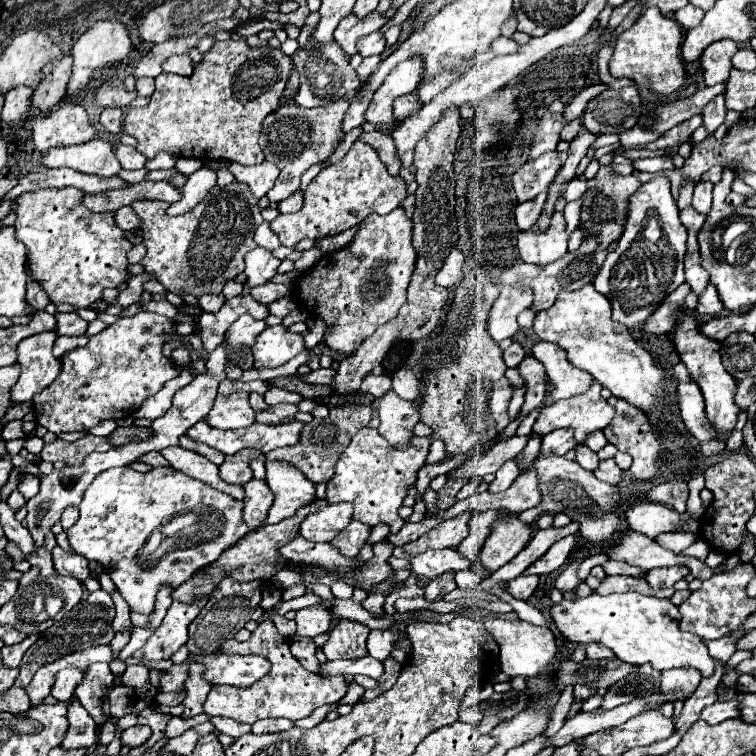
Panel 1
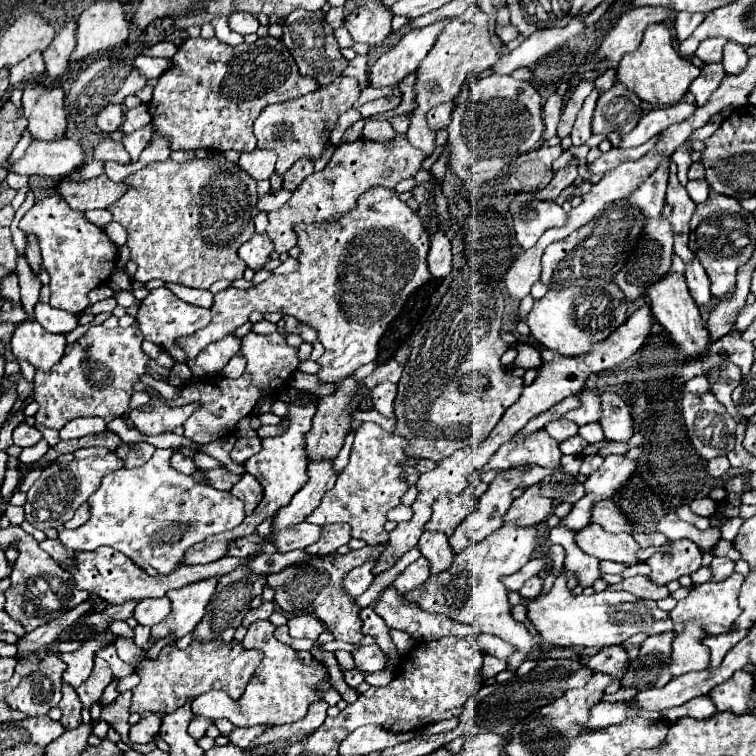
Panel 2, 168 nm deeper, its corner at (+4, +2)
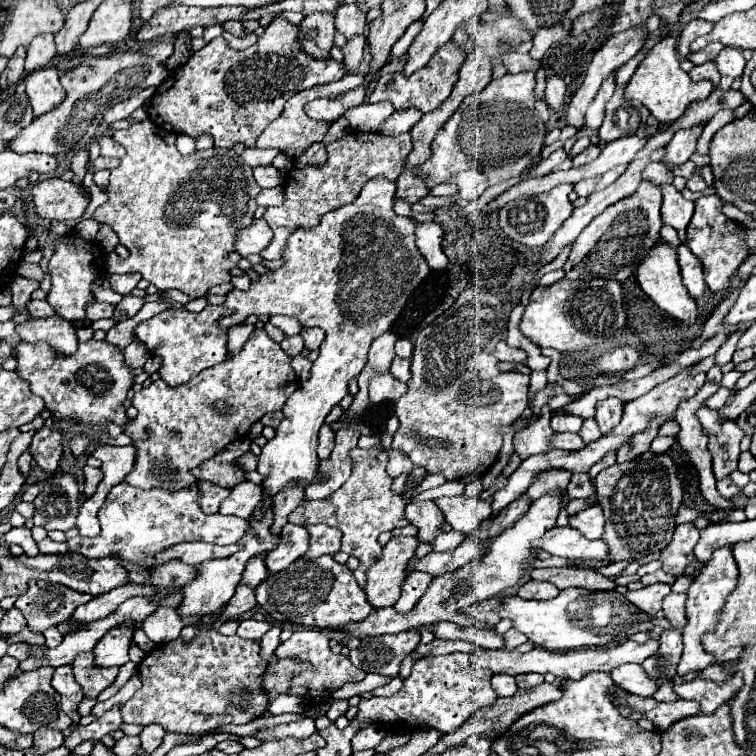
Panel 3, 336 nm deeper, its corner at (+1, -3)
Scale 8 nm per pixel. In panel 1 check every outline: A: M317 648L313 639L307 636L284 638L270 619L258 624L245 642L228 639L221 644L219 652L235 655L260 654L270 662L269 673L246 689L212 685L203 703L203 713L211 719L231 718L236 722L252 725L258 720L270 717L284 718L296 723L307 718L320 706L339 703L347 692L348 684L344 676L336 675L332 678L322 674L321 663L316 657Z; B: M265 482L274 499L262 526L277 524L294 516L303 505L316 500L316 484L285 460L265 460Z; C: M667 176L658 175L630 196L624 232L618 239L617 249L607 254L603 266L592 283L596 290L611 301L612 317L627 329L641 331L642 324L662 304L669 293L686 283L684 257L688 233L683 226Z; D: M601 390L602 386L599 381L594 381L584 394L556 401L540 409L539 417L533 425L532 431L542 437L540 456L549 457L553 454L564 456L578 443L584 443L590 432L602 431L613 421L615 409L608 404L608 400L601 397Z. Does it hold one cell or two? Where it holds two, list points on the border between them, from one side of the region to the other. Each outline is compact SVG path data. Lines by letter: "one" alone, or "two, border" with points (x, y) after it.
A: two, border (290, 639), (288, 642), (290, 653), (305, 668), (311, 672), (321, 674)
B: one
C: one
D: two, border (541, 436), (548, 431), (560, 427), (569, 427), (573, 431), (574, 440), (577, 443)

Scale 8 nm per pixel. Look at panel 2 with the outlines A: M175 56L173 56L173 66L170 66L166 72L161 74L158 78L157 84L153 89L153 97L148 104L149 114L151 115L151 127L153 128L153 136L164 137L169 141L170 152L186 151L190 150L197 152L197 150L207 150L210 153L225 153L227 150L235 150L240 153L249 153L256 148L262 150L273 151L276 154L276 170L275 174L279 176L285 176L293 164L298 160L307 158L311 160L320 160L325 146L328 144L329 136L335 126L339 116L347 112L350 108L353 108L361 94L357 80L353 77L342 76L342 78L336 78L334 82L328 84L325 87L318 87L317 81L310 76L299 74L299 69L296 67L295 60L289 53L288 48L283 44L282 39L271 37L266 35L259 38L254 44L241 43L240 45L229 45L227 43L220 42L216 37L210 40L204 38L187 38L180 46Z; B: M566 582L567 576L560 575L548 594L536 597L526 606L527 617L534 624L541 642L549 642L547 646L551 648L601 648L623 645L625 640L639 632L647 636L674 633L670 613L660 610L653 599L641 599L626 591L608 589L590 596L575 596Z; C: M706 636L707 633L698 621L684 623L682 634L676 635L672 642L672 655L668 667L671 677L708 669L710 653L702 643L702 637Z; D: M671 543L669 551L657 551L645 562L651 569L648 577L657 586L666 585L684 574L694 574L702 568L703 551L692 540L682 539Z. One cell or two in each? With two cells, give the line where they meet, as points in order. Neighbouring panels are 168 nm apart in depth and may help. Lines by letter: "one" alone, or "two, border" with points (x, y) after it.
A: two, border (318, 88), (298, 97), (267, 105), (258, 114), (251, 126), (257, 147)
B: one
C: one
D: one

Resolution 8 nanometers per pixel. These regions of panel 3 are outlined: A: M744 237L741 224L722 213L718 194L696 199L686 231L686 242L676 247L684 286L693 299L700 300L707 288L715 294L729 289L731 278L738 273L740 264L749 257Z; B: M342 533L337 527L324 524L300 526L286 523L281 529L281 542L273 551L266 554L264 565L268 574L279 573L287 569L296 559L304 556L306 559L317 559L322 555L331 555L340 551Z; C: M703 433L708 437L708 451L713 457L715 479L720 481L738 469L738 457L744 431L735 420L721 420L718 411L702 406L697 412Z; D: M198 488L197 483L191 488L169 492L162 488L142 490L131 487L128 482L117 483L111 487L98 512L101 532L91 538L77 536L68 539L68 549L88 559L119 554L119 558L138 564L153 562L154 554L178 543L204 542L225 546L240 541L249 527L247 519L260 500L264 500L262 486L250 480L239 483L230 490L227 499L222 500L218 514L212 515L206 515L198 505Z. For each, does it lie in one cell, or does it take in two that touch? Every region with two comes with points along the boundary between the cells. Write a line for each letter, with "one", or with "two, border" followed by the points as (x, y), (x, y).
A: two, border (686, 244), (702, 267), (704, 282), (707, 287)
B: two, border (305, 526), (304, 528), (308, 535), (308, 546), (304, 555)
C: one
D: two, border (218, 514), (231, 514), (246, 519)

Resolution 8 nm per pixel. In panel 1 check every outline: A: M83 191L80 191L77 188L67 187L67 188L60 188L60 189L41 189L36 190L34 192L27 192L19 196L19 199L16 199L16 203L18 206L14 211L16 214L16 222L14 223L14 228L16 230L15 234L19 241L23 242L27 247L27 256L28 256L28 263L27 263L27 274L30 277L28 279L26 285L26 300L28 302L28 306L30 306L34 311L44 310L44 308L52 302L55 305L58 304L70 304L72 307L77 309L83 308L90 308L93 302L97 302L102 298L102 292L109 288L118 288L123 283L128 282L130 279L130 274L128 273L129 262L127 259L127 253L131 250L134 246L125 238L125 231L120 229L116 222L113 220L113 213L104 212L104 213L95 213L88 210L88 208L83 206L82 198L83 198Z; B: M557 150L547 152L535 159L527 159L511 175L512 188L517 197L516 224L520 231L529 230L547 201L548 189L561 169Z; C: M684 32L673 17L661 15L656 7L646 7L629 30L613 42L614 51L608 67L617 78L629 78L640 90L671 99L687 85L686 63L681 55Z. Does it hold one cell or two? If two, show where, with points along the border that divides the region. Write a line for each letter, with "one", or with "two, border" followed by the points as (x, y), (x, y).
A: two, border (30, 279), (34, 279), (41, 286), (50, 301)
B: two, border (547, 191), (545, 190), (528, 200), (518, 203)
C: one

